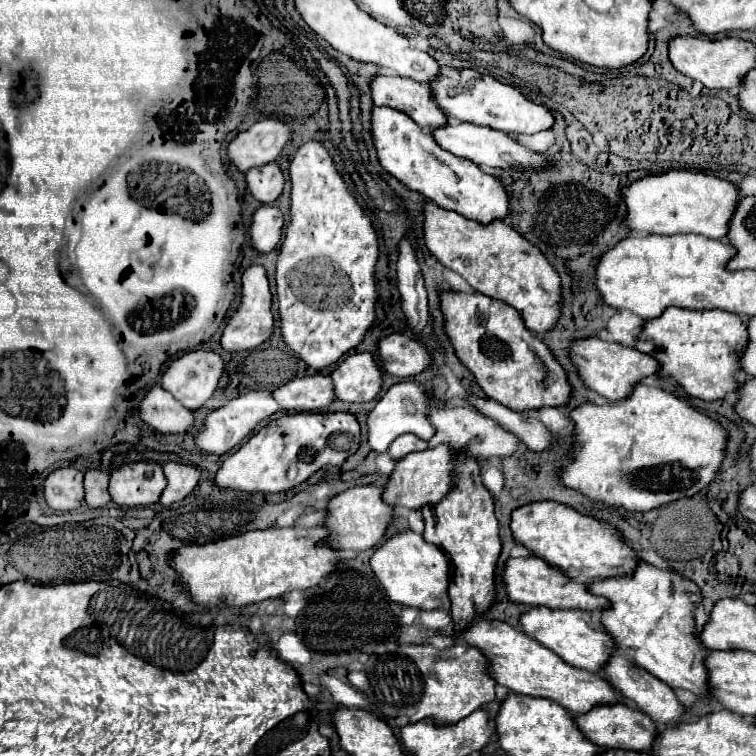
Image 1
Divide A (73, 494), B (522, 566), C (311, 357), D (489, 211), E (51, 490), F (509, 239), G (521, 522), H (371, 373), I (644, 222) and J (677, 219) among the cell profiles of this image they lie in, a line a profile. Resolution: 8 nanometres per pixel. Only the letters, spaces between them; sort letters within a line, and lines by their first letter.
A E
B
C
D
F
G
H
I J

